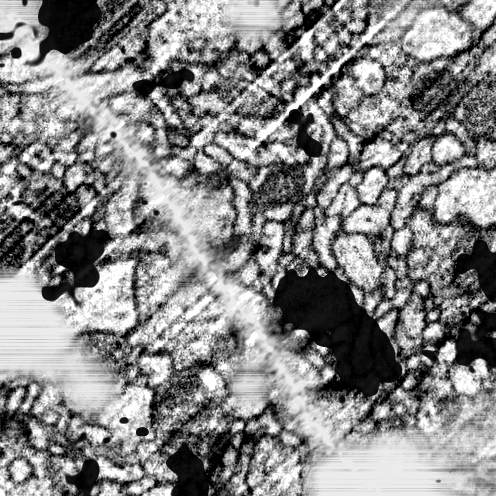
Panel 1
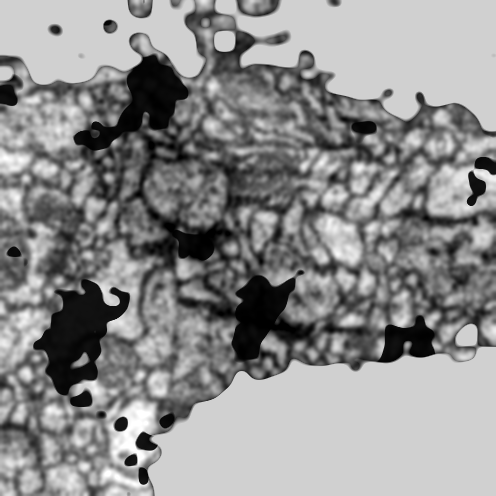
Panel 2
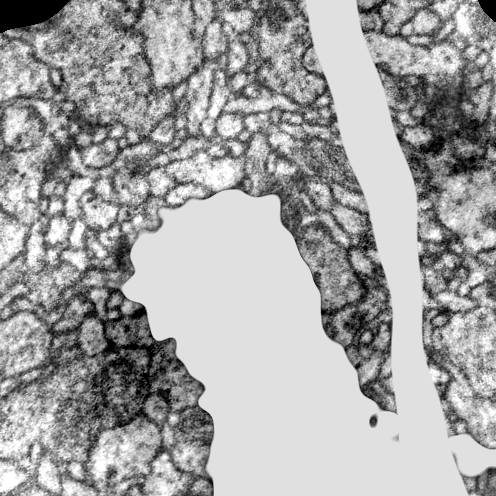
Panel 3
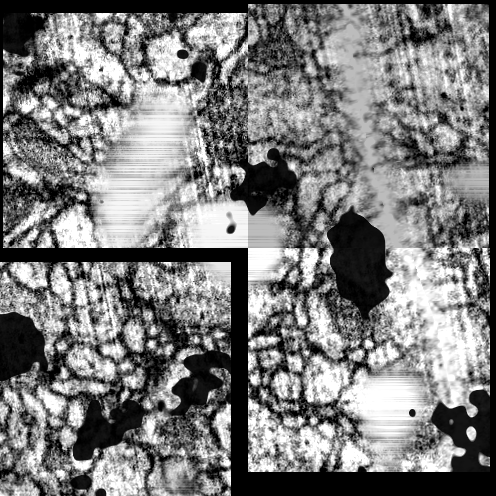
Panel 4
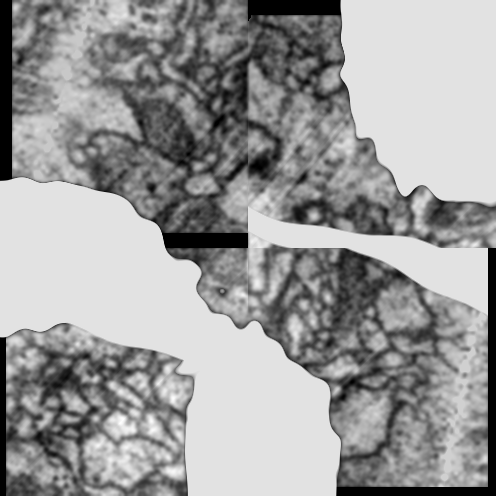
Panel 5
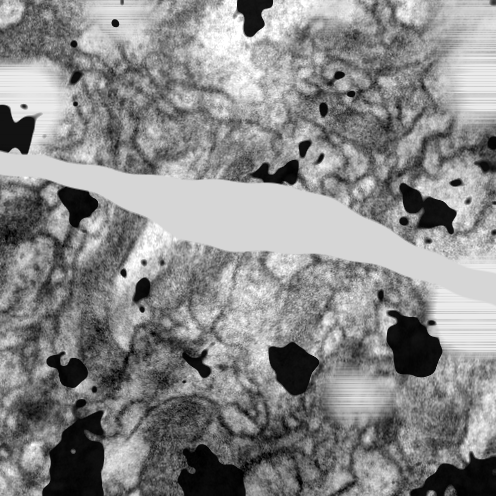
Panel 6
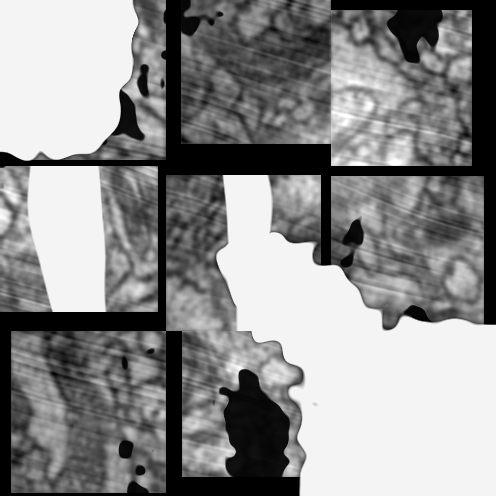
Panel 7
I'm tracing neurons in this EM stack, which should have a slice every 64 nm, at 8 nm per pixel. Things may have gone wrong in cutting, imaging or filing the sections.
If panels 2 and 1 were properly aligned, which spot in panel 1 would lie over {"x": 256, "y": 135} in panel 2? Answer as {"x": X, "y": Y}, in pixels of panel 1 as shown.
{"x": 264, "y": 145}

